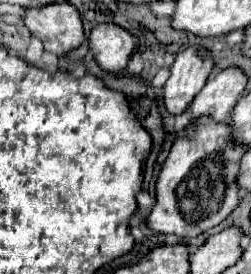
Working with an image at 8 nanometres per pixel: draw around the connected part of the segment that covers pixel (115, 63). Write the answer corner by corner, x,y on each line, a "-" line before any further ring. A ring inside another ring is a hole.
98,24
90,32
90,50
102,70
122,72
136,50
136,38
116,24

